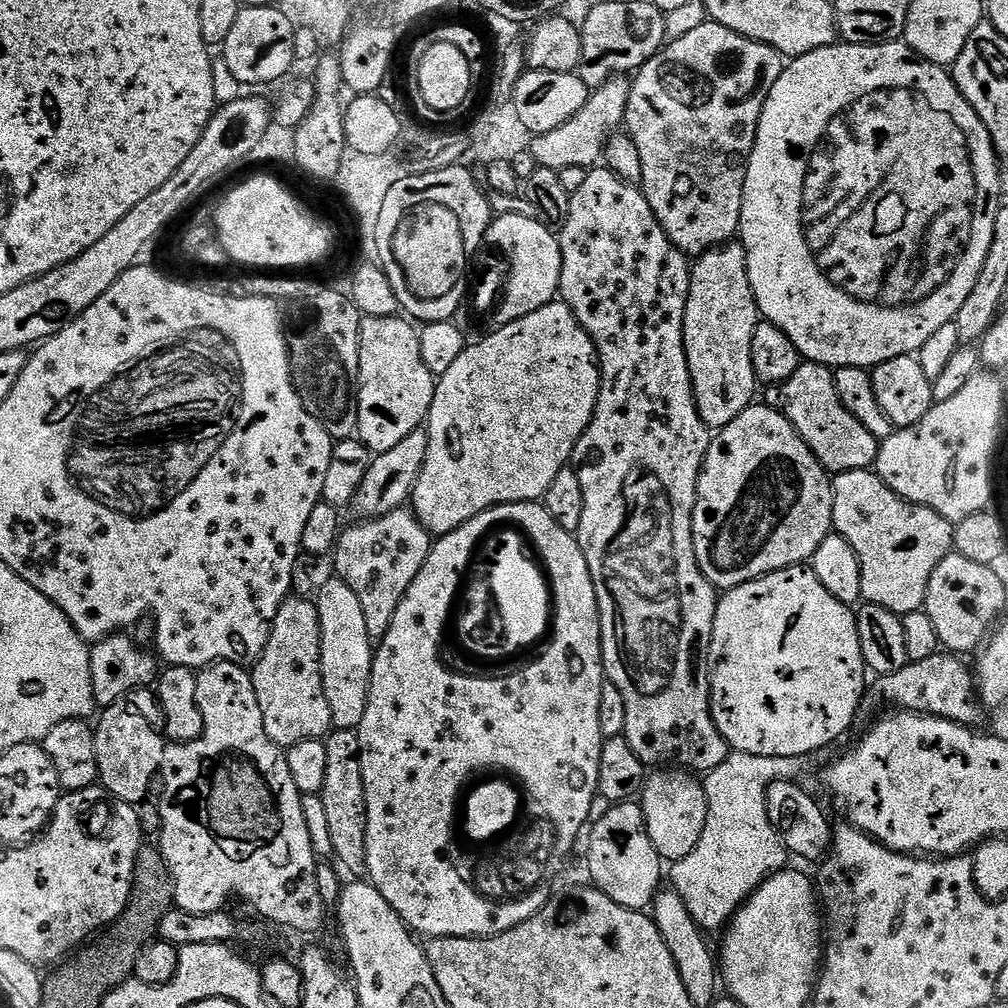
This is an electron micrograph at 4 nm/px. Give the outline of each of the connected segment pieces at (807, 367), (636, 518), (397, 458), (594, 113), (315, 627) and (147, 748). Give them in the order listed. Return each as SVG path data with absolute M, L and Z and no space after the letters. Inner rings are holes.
M802 362L798 366L798 370L794 370L794 374L790 374L786 383L779 387L769 387L767 392L769 401L776 400L772 401L776 411L781 412L792 423L794 430L802 438L802 442L806 442L806 446L810 446L814 458L818 458L818 462L828 473L839 474L850 470L871 469L875 465L876 456L880 453L881 441L876 440L874 434L870 434L870 430L866 430L866 426L862 426L862 422L858 422L858 418L854 418L854 414L850 414L850 410L846 410L846 406L842 406L842 398L838 398L833 369L829 368L827 364Z
M607 166L593 167L586 174L586 182L582 182L579 190L570 193L570 214L563 228L559 229L558 239L564 255L559 299L566 306L570 306L574 318L578 318L586 334L590 334L596 347L596 355L600 358L598 402L590 426L582 434L582 438L578 438L578 446L574 450L571 463L578 474L578 483L582 486L582 526L578 526L574 535L586 558L586 566L590 566L590 578L594 582L598 598L600 653L604 655L604 670L610 683L618 686L618 690L622 690L622 698L626 698L626 726L623 737L630 742L630 750L638 754L640 761L646 766L675 766L696 774L707 774L722 766L722 762L730 754L730 749L712 717L709 669L700 668L700 656L707 653L708 644L712 641L718 589L702 574L698 558L694 554L692 537L692 515L696 505L700 471L708 447L712 444L713 433L704 425L698 414L684 349L684 311L692 277L690 260L678 250L678 246L674 246L674 242L670 242L670 238L666 238L666 230L662 230L658 218L654 218L654 210L650 210L650 202L646 202L643 191L637 185L619 180Z
M423 427L415 428L394 450L379 453L373 459L370 470L366 470L366 478L362 478L362 486L358 486L358 494L354 494L350 512L361 521L376 520L380 516L390 514L394 510L405 507L411 501L412 491L418 482L418 474L426 462L426 446L428 434Z
M613 78L595 89L589 95L586 106L570 118L558 130L541 132L530 144L530 151L534 154L537 165L541 168L549 168L560 173L566 170L566 166L582 166L591 169L601 163L604 147L608 144L609 136L621 131L624 115L626 114L626 102L630 98L631 83L624 78Z
M297 594L289 595L278 610L272 623L272 633L264 647L264 653L255 661L251 669L254 682L254 694L258 694L258 706L262 706L262 722L266 726L266 734L274 743L287 750L303 740L318 740L327 737L333 731L330 718L330 702L326 702L326 690L322 686L322 670L320 669L320 619L315 603L311 599L303 600Z
M137 689L123 696L118 702L101 711L101 718L96 722L95 731L95 757L98 758L98 780L101 787L107 789L115 801L133 806L147 796L153 780L160 771L167 743L163 734L163 714L157 695L149 689Z

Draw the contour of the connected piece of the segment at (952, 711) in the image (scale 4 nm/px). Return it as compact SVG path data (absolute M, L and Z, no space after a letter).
M937 654L922 658L922 662L909 662L902 670L879 677L880 692L890 703L896 704L892 706L906 712L941 716L969 726L979 725L982 708L978 703L974 672L960 660L963 659L956 654Z

